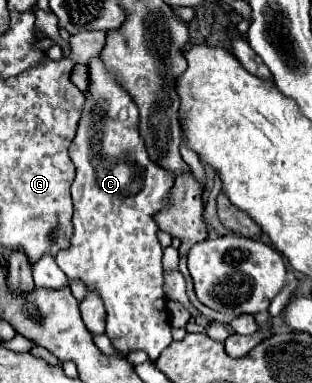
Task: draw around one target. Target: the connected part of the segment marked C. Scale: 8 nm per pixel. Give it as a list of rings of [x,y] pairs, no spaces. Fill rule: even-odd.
[[[94,55],[88,61],[88,91],[84,93],[84,99],[76,137],[70,145],[70,159],[76,167],[76,179],[72,183],[74,237],[72,247],[56,255],[56,263],[68,279],[80,279],[86,287],[100,293],[108,311],[106,335],[118,353],[128,355],[130,351],[144,351],[150,361],[156,361],[172,343],[172,327],[168,325],[167,298],[162,291],[162,247],[154,215],[168,207],[174,175],[148,157],[146,143],[138,131],[138,107],[128,91],[118,83],[116,75],[106,69],[100,55]]]

